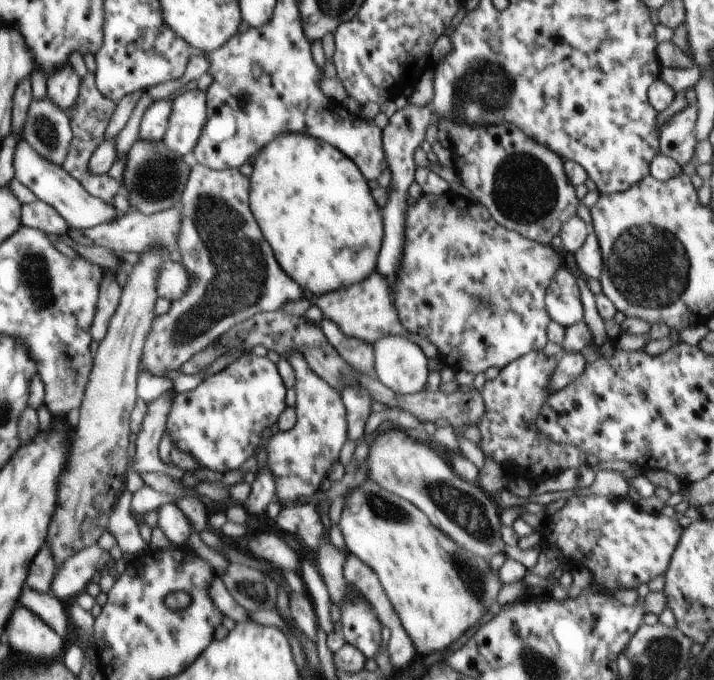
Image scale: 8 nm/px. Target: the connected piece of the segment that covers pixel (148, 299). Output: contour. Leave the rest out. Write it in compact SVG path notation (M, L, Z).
M160 248L146 250L140 254L136 264L128 267L129 276L126 285L121 288L120 304L108 324L104 340L94 354L94 378L90 378L86 402L80 406L78 442L74 442L70 474L66 474L66 482L62 482L62 510L58 510L58 518L54 518L54 530L50 530L50 542L46 542L57 568L86 546L98 544L98 536L102 536L108 526L112 504L124 490L122 474L128 466L128 434L130 412L136 404L136 374L140 358L144 358L144 342L148 342L148 332L153 328L156 318L154 304L157 304L159 297L157 280L158 270L164 261L163 255Z

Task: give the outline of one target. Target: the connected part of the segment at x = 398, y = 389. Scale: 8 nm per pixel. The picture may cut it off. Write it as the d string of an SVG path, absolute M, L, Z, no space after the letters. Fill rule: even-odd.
M406 335L384 336L376 340L374 348L374 375L395 393L401 395L424 391L428 379L428 358L418 344L410 341Z

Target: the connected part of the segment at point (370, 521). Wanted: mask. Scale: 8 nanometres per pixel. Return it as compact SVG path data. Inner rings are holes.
M366 478L360 486L344 496L344 510L338 525L348 552L378 574L395 614L412 640L417 660L433 652L446 650L470 628L478 625L486 613L497 611L498 594L503 587L499 570L492 570L488 559L460 548L454 540L440 532L422 510L418 510L408 500L380 488L376 482Z

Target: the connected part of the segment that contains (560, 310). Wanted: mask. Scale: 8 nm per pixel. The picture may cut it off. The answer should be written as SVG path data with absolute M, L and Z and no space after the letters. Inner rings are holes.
M563 266L554 274L550 286L546 289L548 316L566 328L578 324L584 316L576 279L571 271Z

